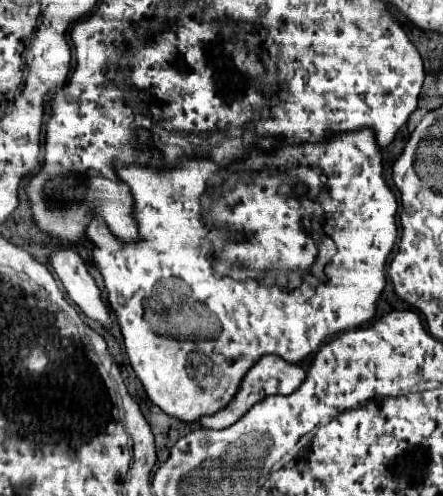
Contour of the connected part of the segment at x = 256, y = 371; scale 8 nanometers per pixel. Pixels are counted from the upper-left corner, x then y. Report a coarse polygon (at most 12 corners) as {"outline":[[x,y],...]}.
{"outline":[[264,355],[244,375],[234,399],[200,417],[210,429],[236,423],[268,395],[290,395],[306,369]]}

